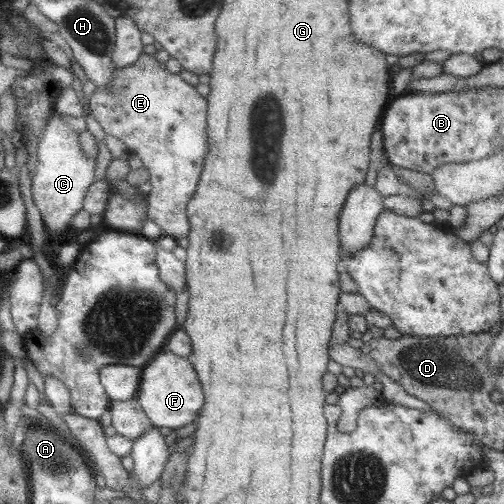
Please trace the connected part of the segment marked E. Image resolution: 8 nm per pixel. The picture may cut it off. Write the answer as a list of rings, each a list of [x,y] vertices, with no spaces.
[[[142,52],[132,65],[114,69],[110,84],[92,92],[86,110],[106,134],[121,140],[132,154],[137,155],[143,168],[149,172],[151,189],[145,194],[147,219],[161,228],[162,234],[175,240],[188,237],[189,222],[185,208],[197,188],[205,153],[208,151],[206,97],[199,95],[195,87],[183,81],[177,73],[167,71],[164,62]]]

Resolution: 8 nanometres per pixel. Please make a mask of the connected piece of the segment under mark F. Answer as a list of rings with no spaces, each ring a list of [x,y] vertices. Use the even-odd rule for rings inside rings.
[[[164,349],[142,367],[135,398],[152,426],[170,429],[181,428],[195,420],[204,403],[202,384],[190,361]]]

